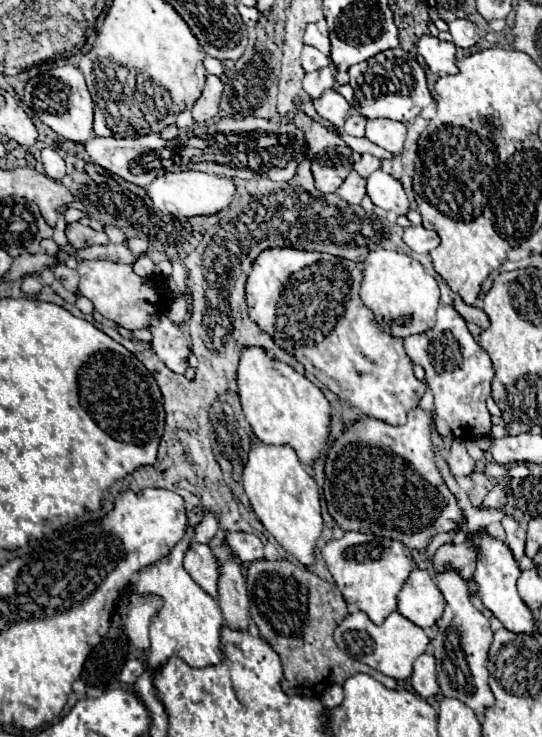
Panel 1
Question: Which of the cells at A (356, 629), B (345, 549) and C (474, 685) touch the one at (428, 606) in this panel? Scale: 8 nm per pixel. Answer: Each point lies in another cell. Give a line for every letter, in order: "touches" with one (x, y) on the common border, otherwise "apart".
A: touches (412, 621)
B: touches (401, 588)
C: touches (444, 601)

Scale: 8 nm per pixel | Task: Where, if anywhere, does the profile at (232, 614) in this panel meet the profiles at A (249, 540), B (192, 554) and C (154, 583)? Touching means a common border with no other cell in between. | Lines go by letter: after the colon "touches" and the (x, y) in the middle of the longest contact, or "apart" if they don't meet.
A: touches (231, 550)
B: touches (217, 568)
C: touches (220, 610)

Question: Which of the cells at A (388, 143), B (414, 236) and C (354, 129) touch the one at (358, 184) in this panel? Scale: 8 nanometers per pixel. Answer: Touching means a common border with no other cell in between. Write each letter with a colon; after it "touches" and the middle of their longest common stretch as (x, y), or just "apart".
A: apart
B: apart
C: apart

